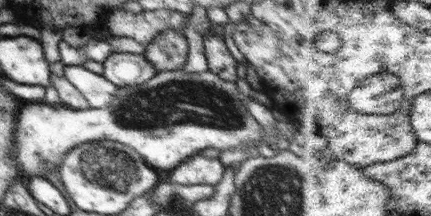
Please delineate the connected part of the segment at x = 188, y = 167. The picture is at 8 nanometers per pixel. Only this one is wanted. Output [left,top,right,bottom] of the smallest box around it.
[170,153,226,187]

